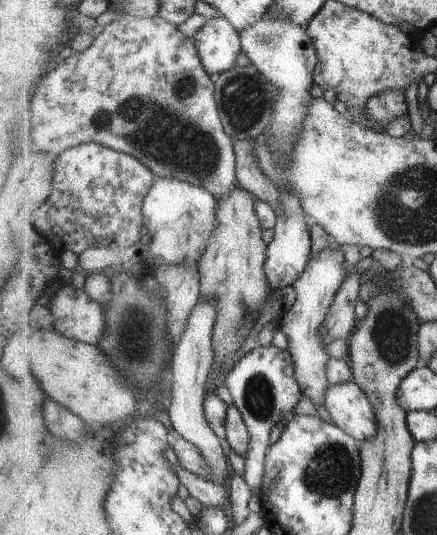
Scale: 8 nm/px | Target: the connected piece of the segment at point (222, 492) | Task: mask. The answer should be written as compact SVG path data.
M174 465L173 469L181 476L182 483L189 488L195 498L205 505L223 507L230 498L228 483L215 483L189 471L183 465Z

